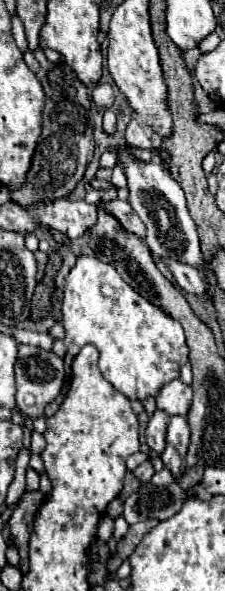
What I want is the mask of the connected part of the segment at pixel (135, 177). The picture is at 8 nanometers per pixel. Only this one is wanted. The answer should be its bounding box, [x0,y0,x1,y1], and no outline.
[109,144,205,270]

